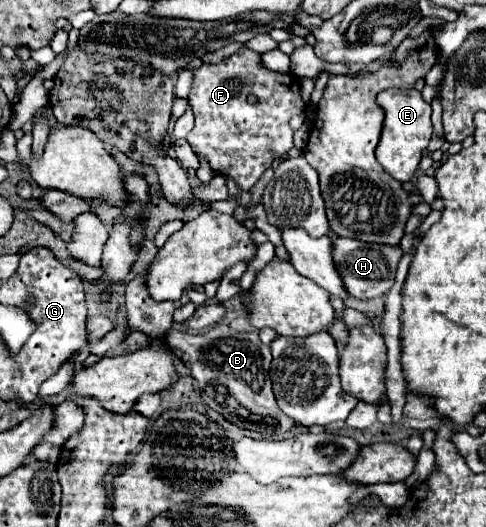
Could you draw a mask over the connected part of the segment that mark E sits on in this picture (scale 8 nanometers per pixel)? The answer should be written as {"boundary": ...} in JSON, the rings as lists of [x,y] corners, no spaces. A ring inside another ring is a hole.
{"boundary":[[[397,87],[379,93],[377,103],[385,113],[381,141],[377,145],[377,161],[397,181],[409,181],[415,175],[423,151],[427,149],[433,135],[431,105],[423,101],[417,89],[397,89]]]}

